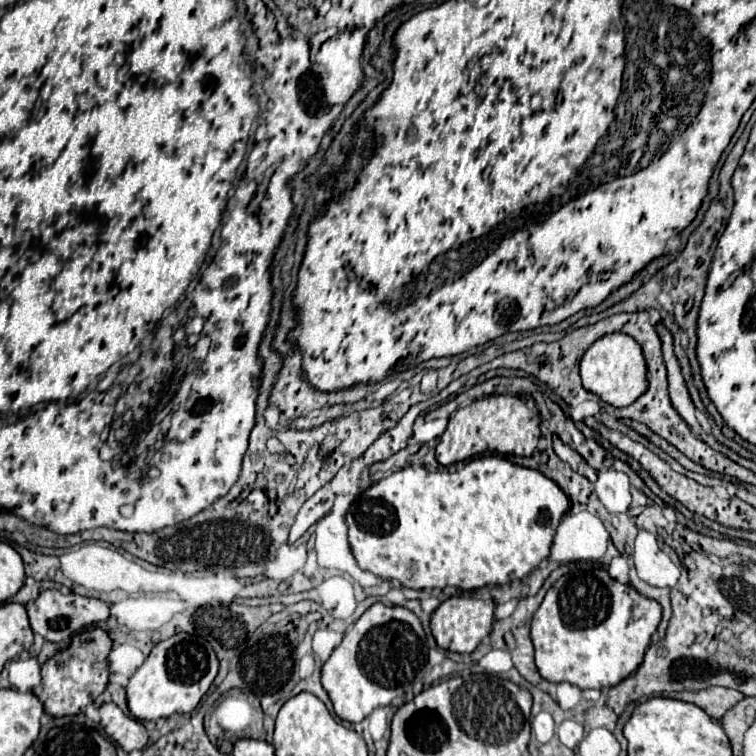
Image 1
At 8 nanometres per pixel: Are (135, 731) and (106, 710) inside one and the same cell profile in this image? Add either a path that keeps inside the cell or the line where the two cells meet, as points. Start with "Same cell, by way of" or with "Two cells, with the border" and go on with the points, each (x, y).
Same cell, by way of (121, 719)

